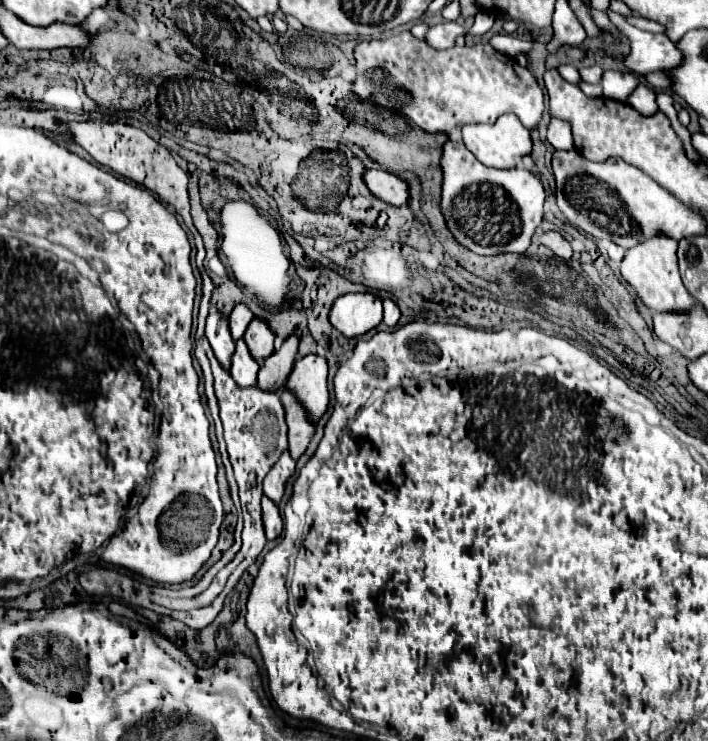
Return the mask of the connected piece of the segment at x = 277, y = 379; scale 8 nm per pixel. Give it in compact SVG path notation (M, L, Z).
M293 335L283 341L283 345L277 353L273 353L271 357L265 359L263 367L259 369L259 379L257 379L257 387L261 391L277 391L285 385L285 381L293 369L293 363L295 363L297 343L299 343L299 339Z

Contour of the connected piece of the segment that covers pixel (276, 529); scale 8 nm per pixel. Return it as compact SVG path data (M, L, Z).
M263 497L261 507L263 507L263 525L265 525L265 535L267 535L269 541L273 541L273 539L277 539L277 537L281 535L281 531L283 531L283 523L281 523L279 509L277 509L277 505L275 505L271 499L267 499L267 497Z

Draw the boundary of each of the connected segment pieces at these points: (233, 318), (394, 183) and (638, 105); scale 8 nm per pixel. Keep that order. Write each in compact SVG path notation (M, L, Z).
M237 305L231 311L231 315L229 315L229 329L231 329L233 341L239 341L243 337L243 333L247 331L247 325L251 321L253 321L253 313L245 305Z
M369 169L363 175L363 181L367 189L371 189L371 195L379 197L381 201L387 201L389 205L401 207L407 203L407 183L395 177L393 173L381 171L381 169Z
M639 83L637 89L627 97L627 103L631 103L633 109L637 109L643 115L651 115L657 111L657 103L655 103L655 91L651 87L647 87L645 83Z

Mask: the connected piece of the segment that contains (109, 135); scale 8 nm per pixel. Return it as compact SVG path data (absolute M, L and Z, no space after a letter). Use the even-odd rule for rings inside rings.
M71 121L67 123L69 129L75 135L75 141L101 165L113 169L115 173L143 185L145 189L153 191L155 195L159 195L165 203L169 203L171 207L175 207L175 211L183 217L185 225L189 227L189 231L195 237L195 247L197 247L197 267L199 271L203 271L203 259L205 259L205 247L203 247L203 239L197 233L197 229L193 227L191 221L191 203L189 203L189 193L187 193L187 183L189 177L187 173L175 163L173 155L159 145L157 141L153 141L145 131L131 127L131 125L123 125L123 123L103 123L103 121Z

